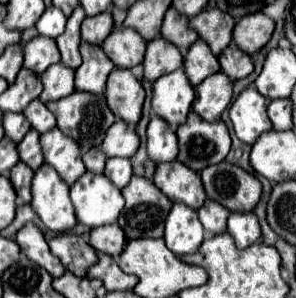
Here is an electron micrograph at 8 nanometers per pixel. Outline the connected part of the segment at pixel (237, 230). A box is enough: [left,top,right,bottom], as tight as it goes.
[228,213,260,249]

